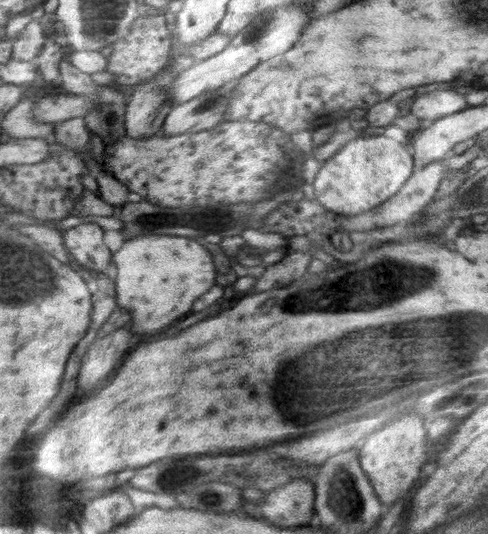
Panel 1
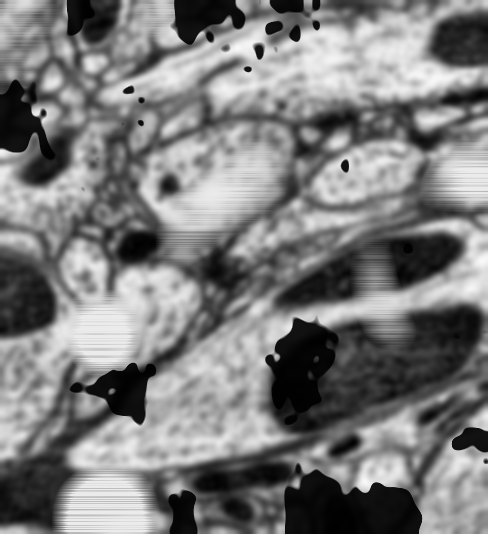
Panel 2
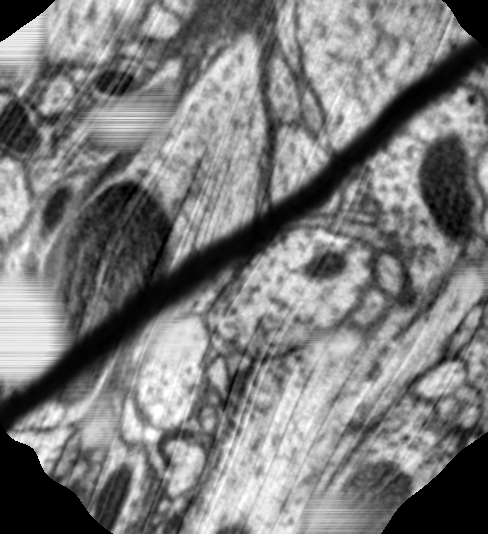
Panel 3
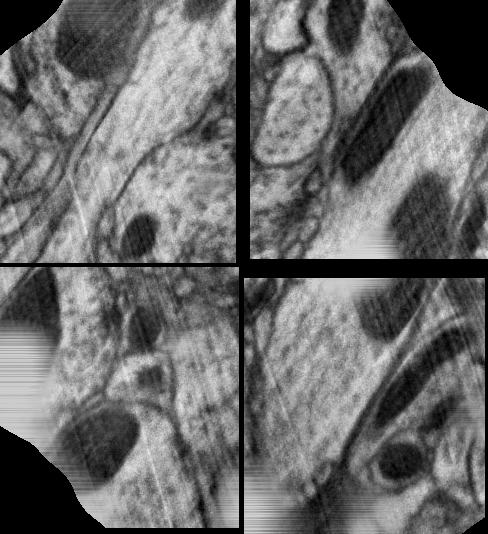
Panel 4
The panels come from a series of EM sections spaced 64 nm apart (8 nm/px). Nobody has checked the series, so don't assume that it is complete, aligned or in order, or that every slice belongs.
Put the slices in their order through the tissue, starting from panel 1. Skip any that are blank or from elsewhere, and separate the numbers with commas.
1, 2, 3, 4

